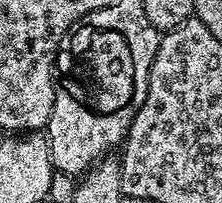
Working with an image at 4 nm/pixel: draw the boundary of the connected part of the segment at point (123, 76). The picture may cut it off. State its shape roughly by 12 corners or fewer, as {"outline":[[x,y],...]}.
{"outline":[[91,24],[57,50],[55,80],[95,84],[103,110],[131,96],[135,64],[123,32]]}

